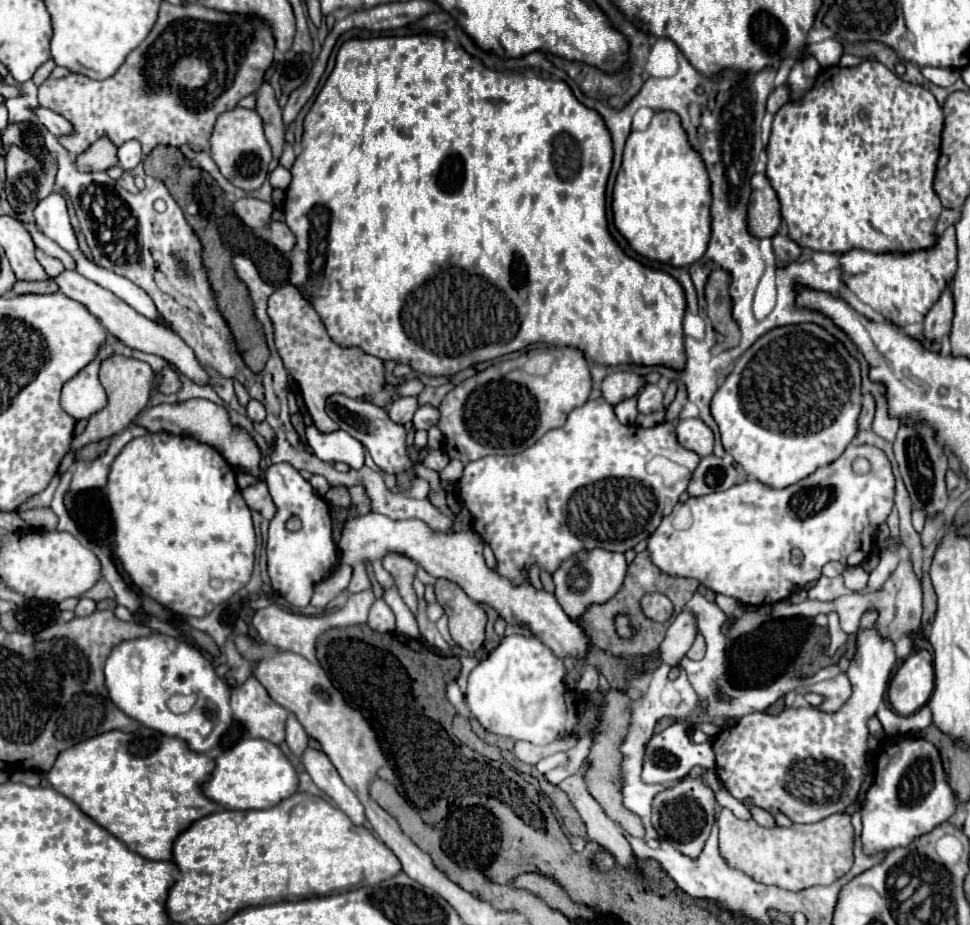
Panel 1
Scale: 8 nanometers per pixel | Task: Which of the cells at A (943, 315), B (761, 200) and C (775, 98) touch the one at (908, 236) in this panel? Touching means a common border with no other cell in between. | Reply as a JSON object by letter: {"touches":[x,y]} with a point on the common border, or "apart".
{"A":"apart","B":{"touches":[777,197]},"C":{"touches":[780,107]}}

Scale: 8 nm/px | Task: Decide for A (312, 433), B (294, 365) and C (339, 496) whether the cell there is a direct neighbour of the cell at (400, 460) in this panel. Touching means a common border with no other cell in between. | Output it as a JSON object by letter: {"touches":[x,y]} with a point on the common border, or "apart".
{"A":{"touches":[353,437]},"B":{"touches":[347,397]},"C":"apart"}

